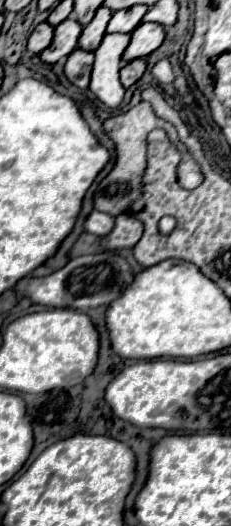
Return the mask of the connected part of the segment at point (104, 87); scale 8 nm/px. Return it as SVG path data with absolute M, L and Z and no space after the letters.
M105 34L105 42L95 52L93 78L89 90L109 108L117 108L123 102L125 88L119 80L121 56L129 46L129 34Z

